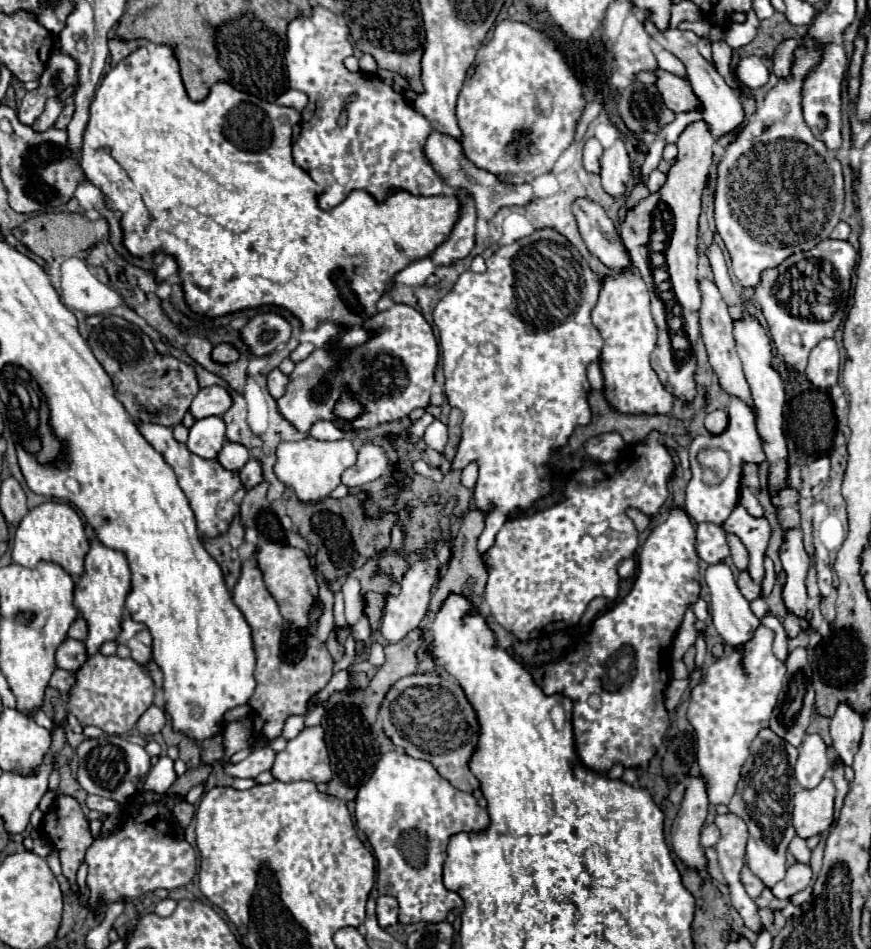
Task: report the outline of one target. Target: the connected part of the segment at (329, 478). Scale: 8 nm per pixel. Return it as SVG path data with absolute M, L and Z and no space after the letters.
M306 437L292 443L280 443L276 455L278 461L274 471L278 479L290 485L300 501L320 501L342 483L342 473L356 461L356 447L350 439L318 441L314 437Z

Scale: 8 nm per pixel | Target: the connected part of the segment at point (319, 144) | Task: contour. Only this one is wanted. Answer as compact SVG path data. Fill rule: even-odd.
M314 5L310 17L296 17L290 21L286 29L288 85L290 89L308 95L308 105L302 111L302 131L298 141L292 145L294 163L314 179L318 187L318 207L332 209L340 205L354 189L370 193L378 203L386 201L386 197L390 197L394 191L408 191L412 195L442 195L446 191L446 185L422 155L422 145L432 131L430 123L400 93L396 93L376 75L366 75L362 71L354 73L344 67L344 59L354 51L348 37L350 31L346 25L342 25L338 17L322 5ZM350 95L356 95L356 99L346 105L346 99ZM342 111L346 111L346 121L340 119ZM418 173L424 173L428 177L428 183L420 183L416 179Z

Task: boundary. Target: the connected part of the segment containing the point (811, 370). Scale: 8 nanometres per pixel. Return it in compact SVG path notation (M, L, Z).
M822 339L810 353L806 375L808 379L822 389L828 389L838 383L840 373L840 351L834 339Z

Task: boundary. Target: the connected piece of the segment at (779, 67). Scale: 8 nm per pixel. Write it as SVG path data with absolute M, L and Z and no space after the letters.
M798 37L784 39L782 43L776 45L774 53L770 55L770 59L772 59L772 73L778 79L790 77L790 61L794 61L794 45L798 45Z

